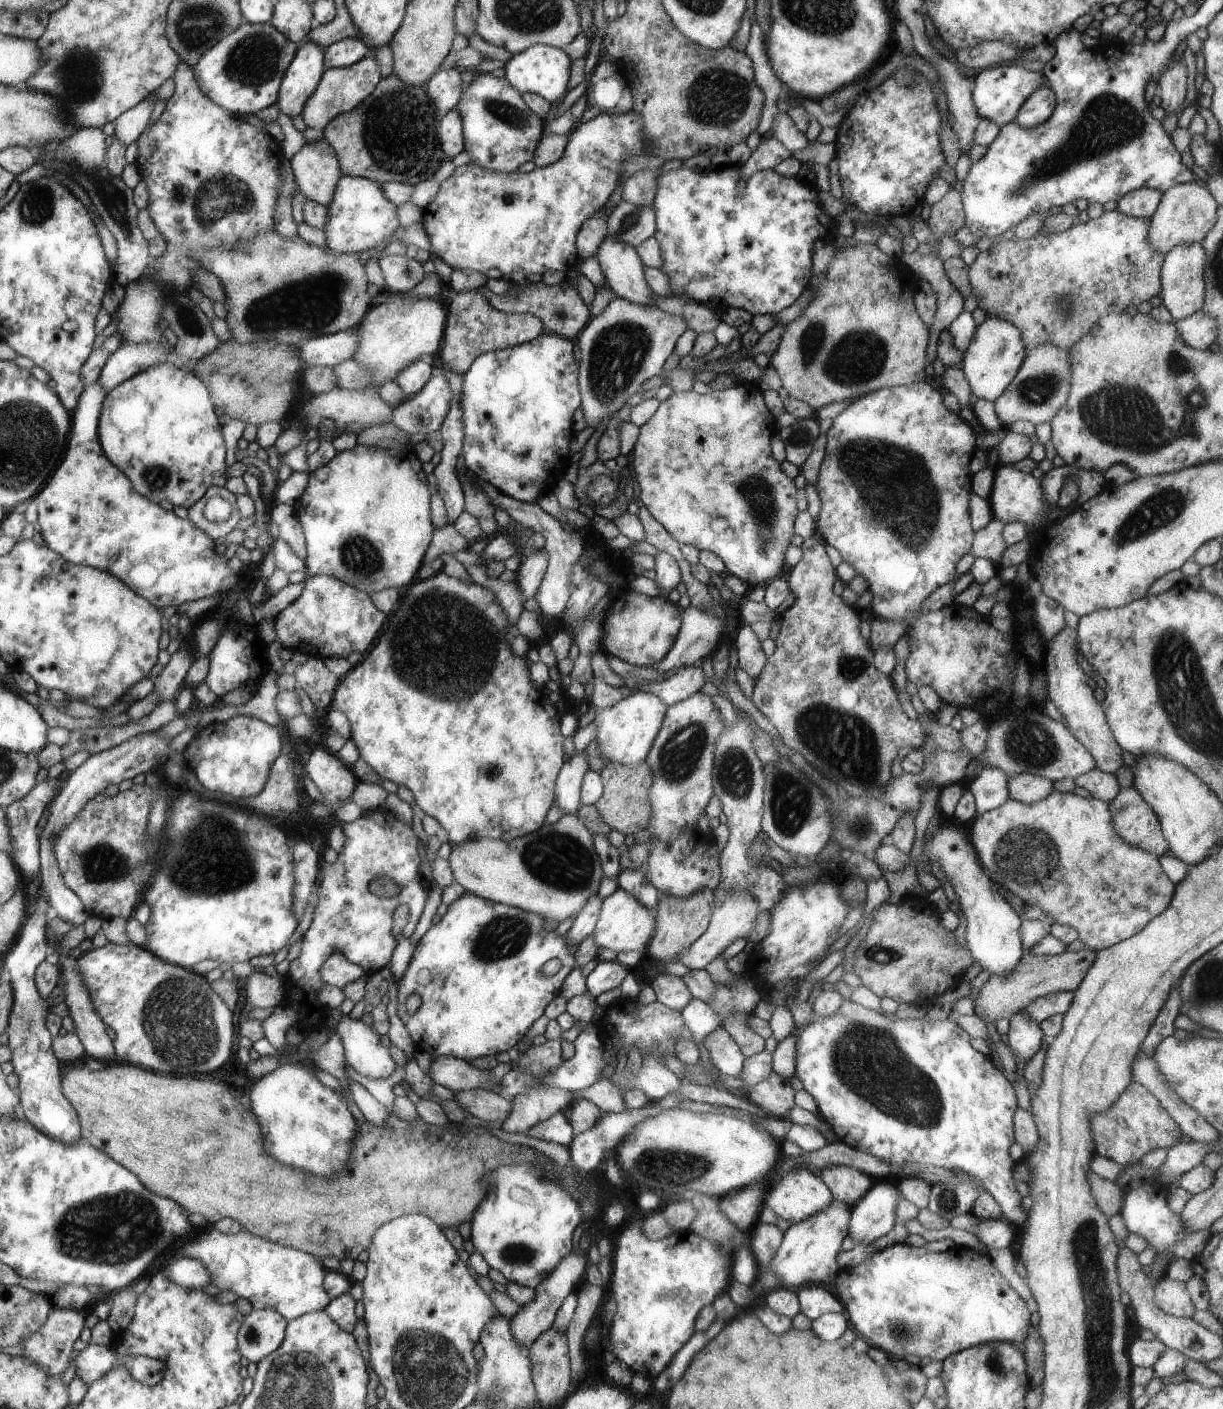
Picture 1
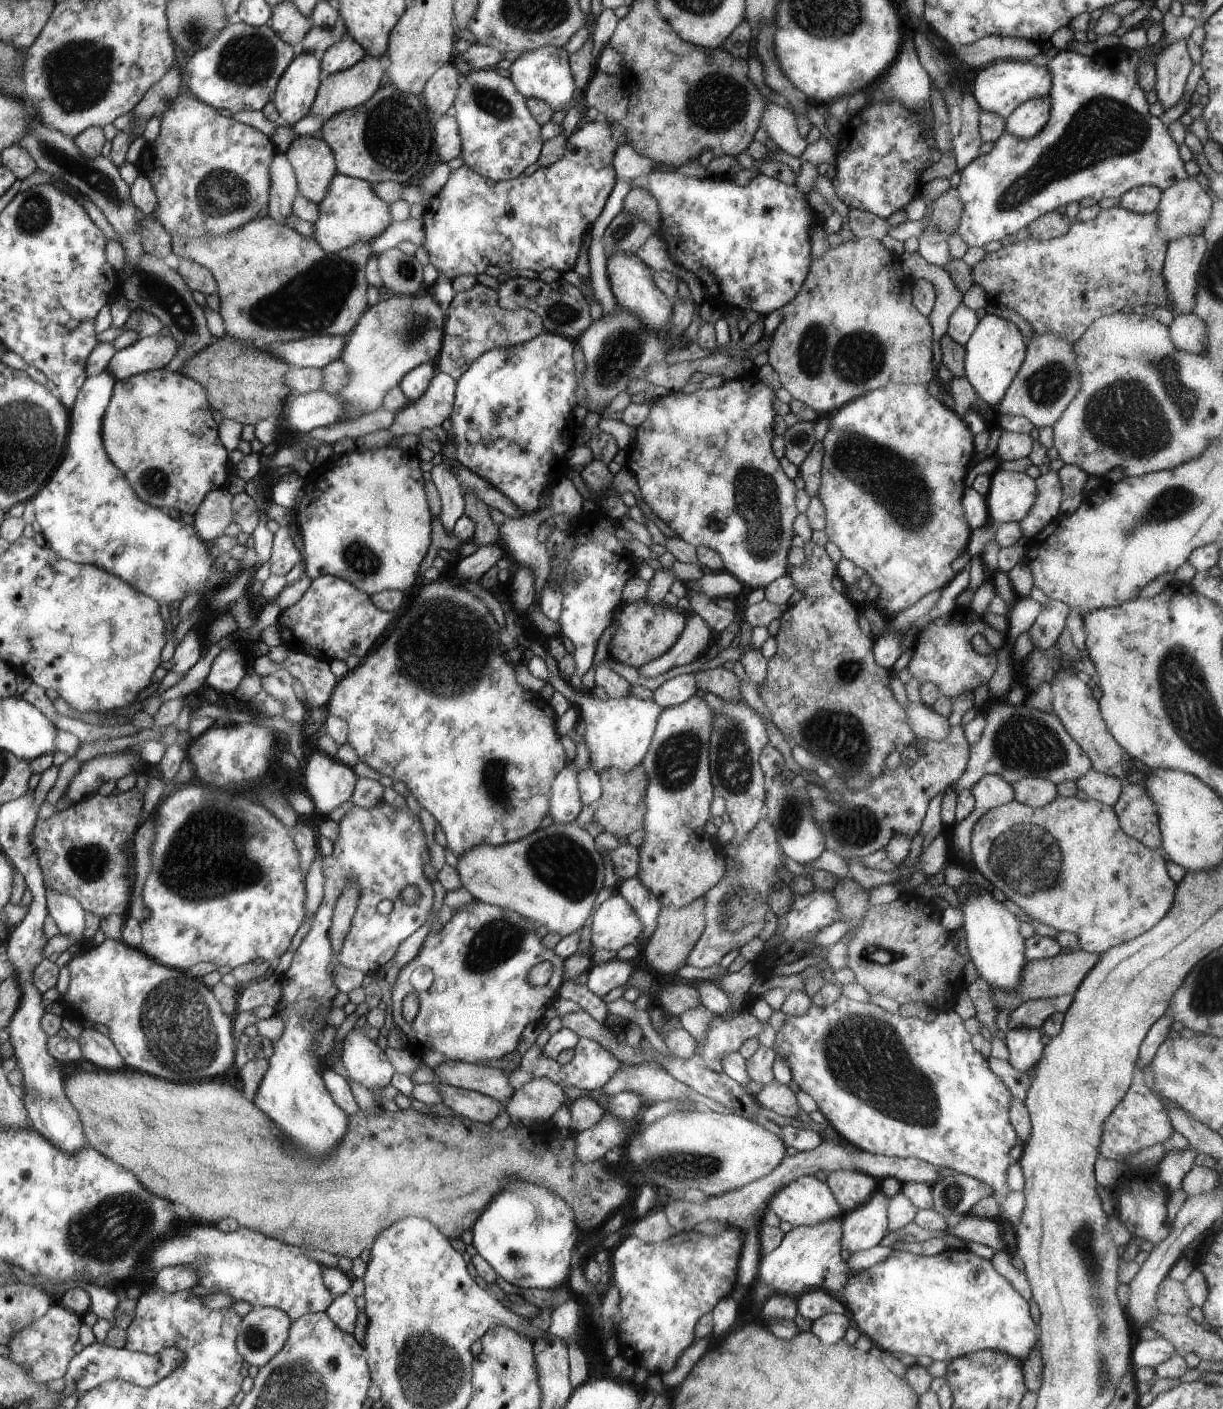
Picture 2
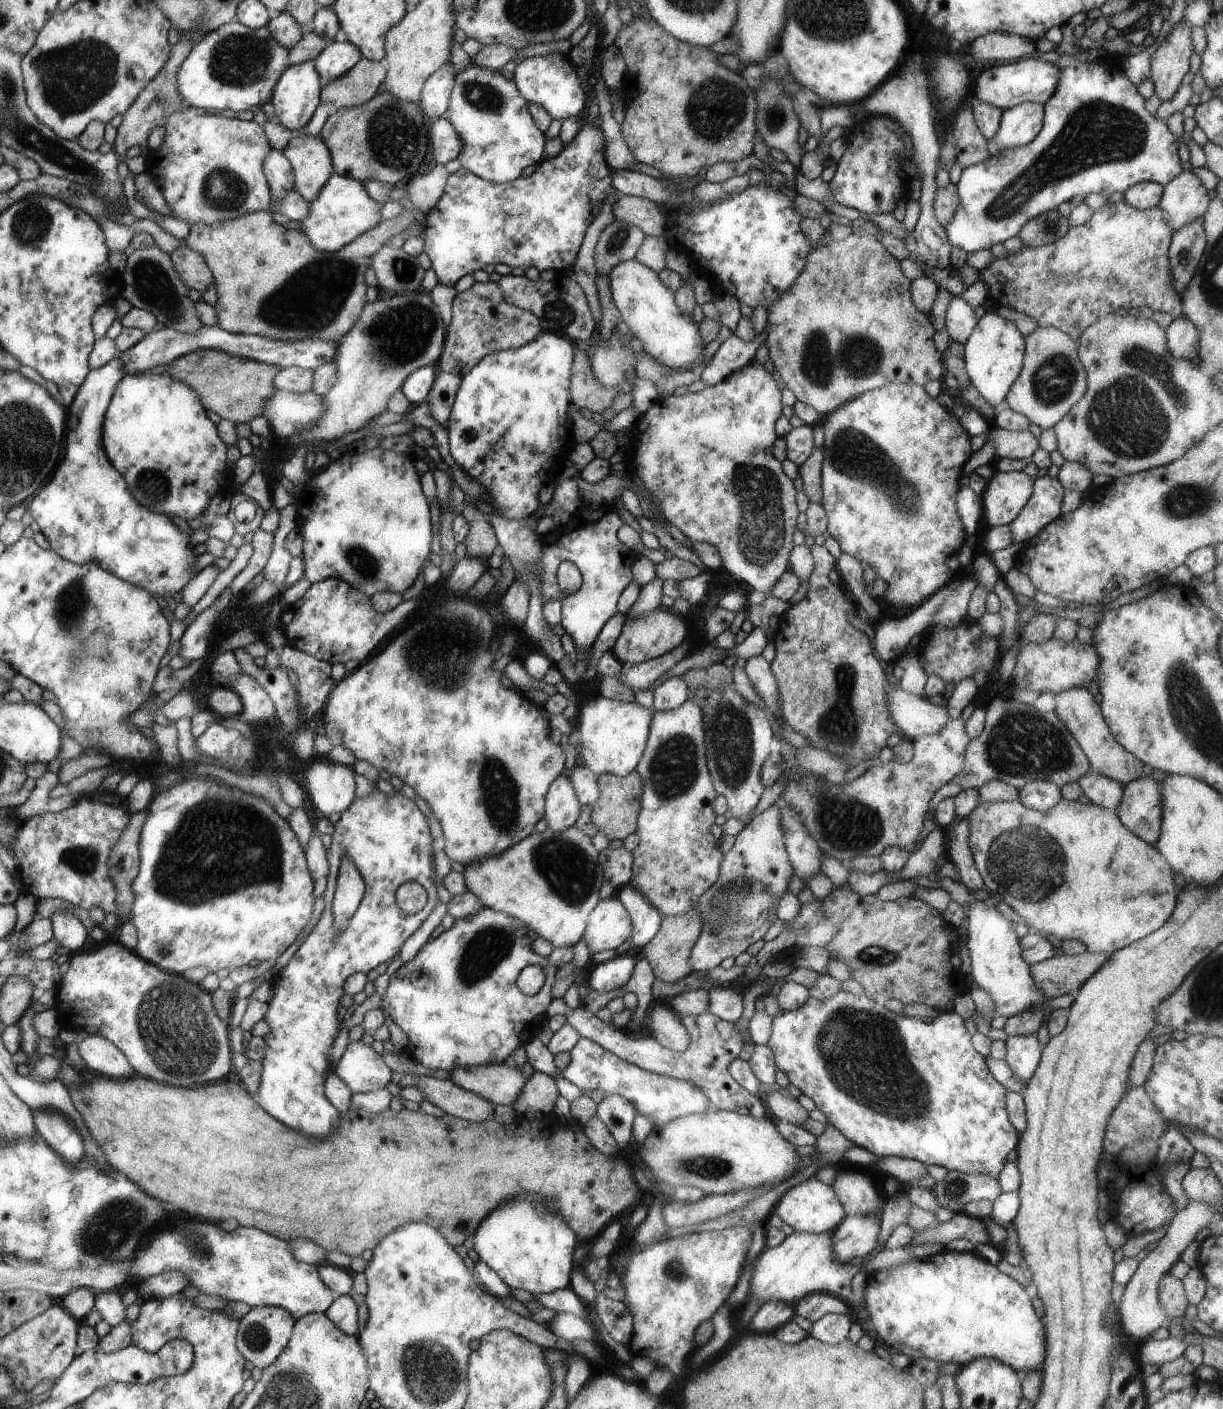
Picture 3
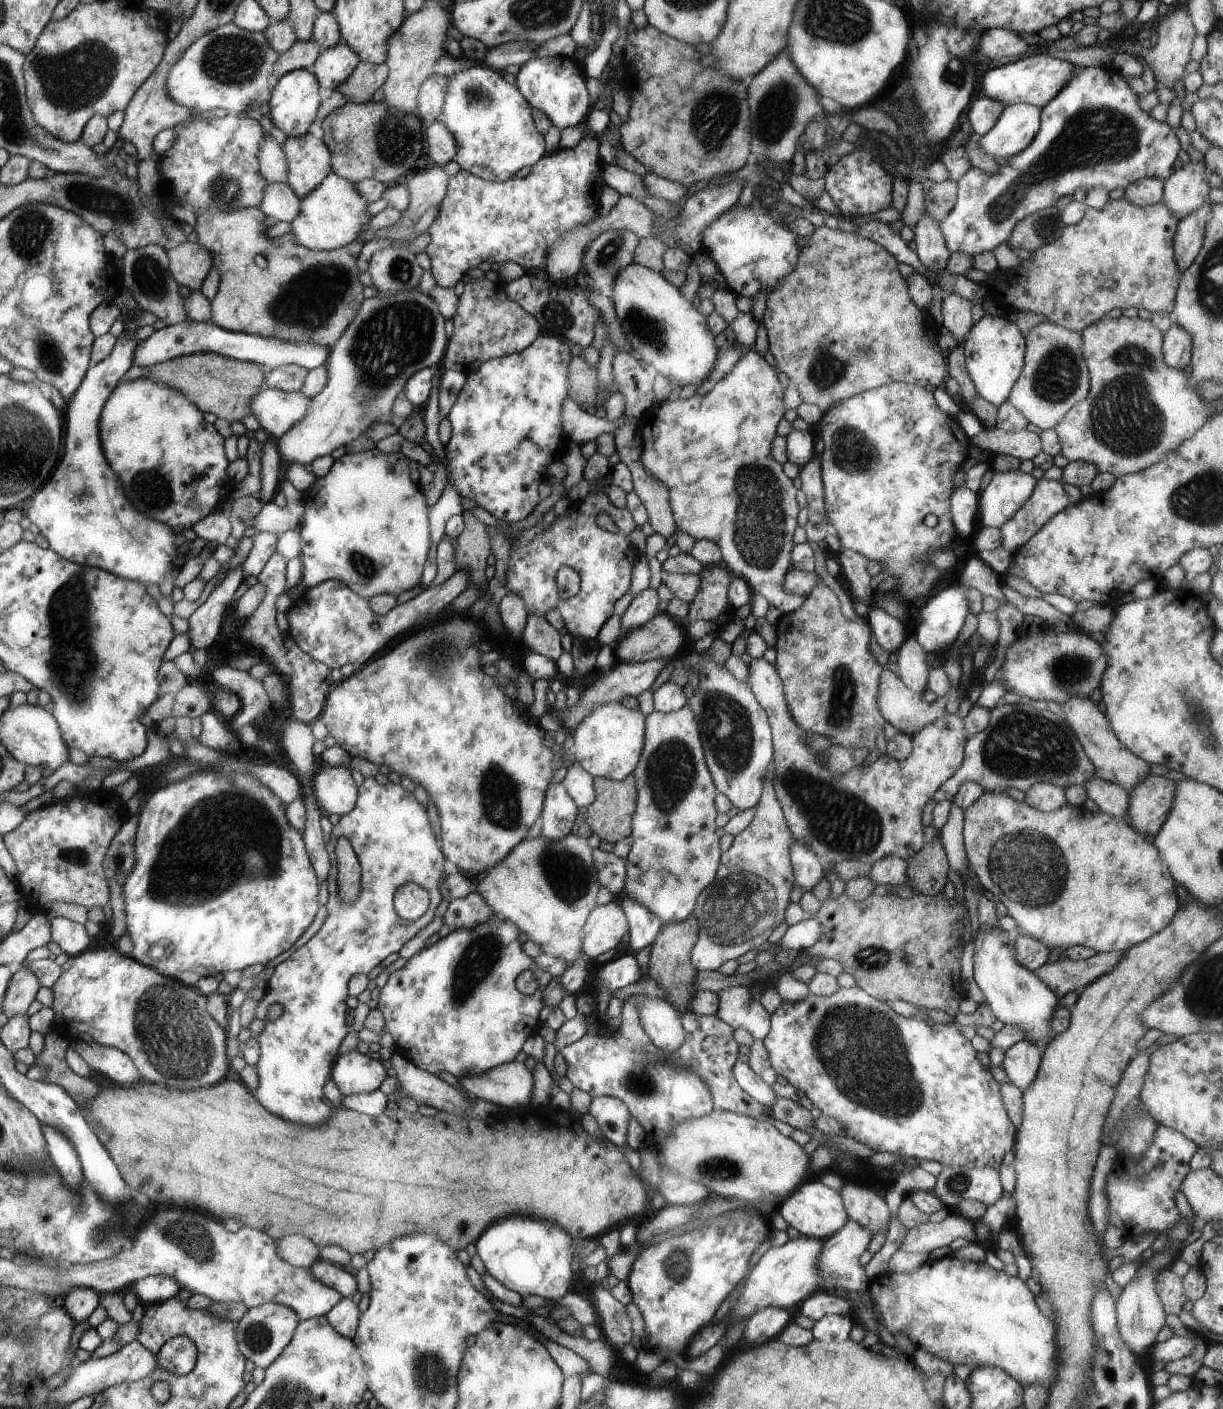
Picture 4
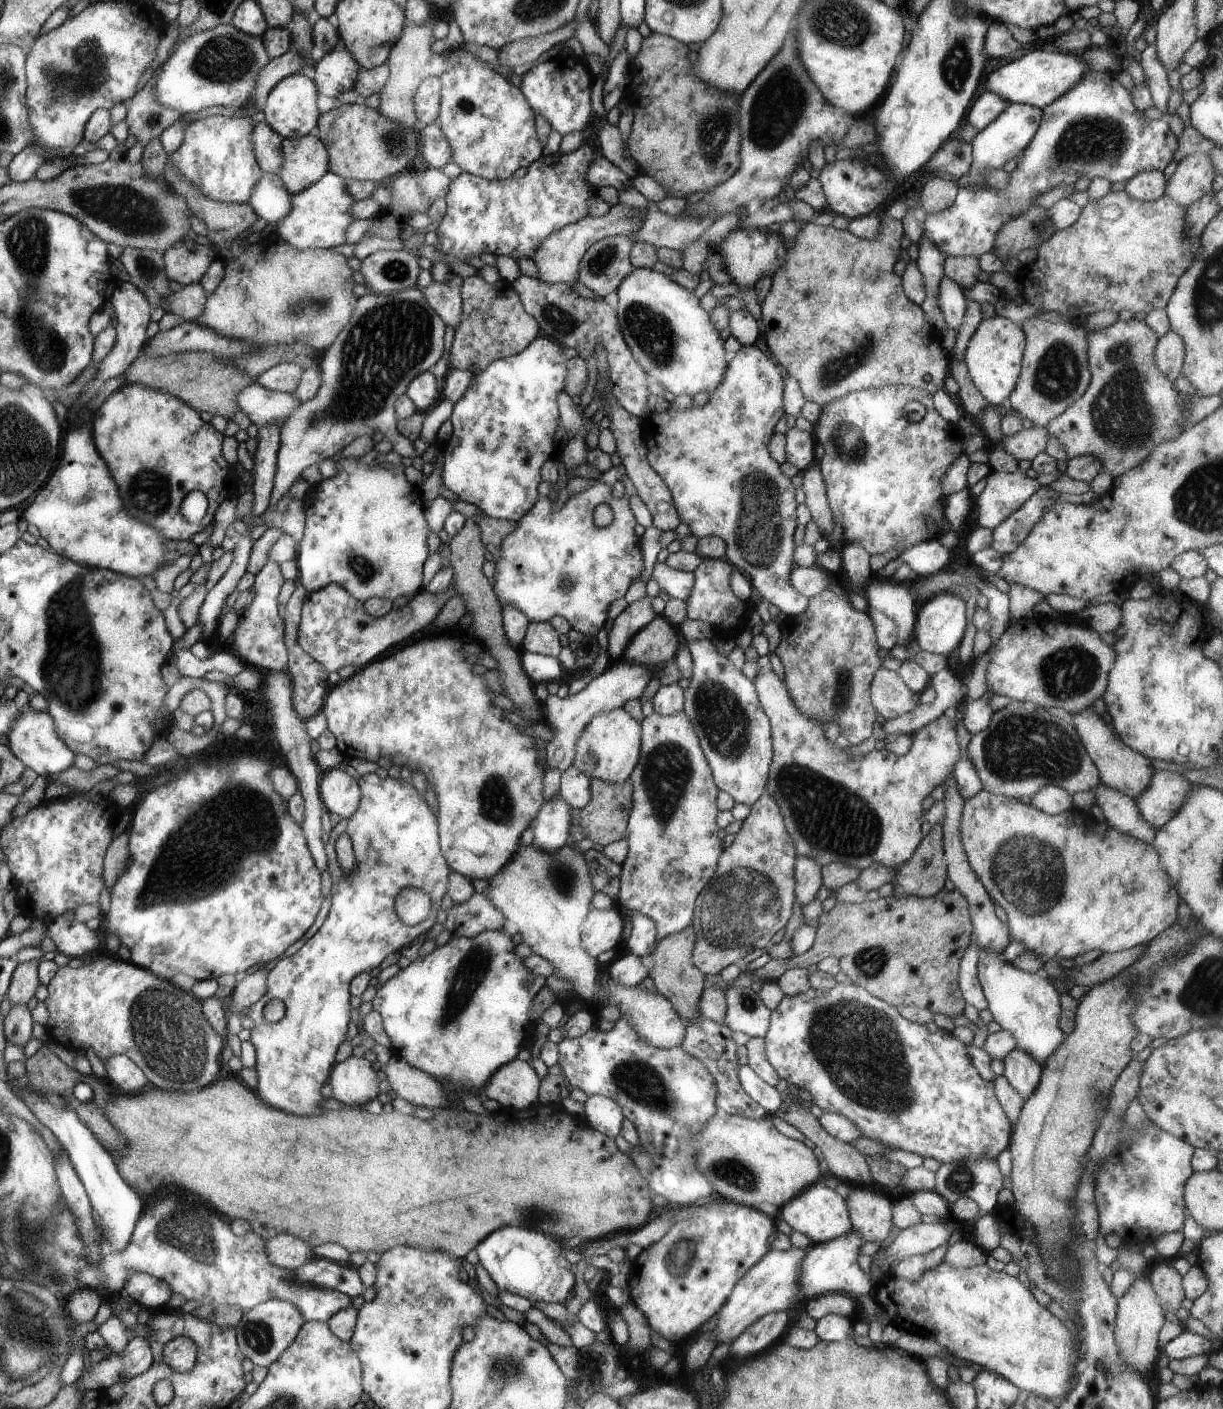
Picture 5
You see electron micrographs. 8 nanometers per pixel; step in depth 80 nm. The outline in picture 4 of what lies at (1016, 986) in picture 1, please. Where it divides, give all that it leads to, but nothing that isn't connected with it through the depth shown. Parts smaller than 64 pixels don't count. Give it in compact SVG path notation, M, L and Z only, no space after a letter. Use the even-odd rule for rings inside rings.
M1125 952L1097 953L1083 960L1067 956L1036 968L1034 975L1046 984L1056 997L1078 991L1111 969L1123 958Z

